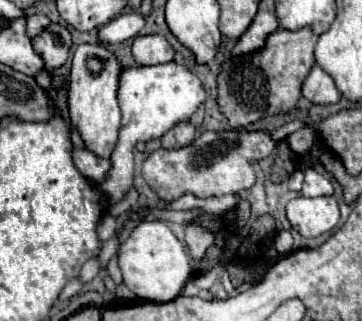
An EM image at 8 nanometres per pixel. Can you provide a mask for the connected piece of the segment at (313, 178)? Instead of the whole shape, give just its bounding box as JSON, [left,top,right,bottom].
[300,169,332,197]

